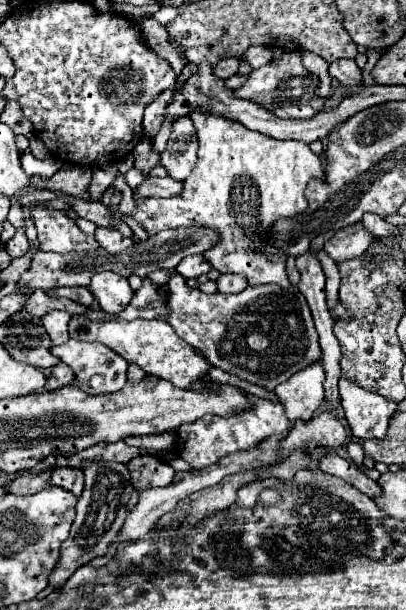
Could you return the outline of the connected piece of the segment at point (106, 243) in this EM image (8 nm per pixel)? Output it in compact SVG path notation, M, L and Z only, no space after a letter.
M98 227L96 229L96 241L102 249L106 249L110 255L118 255L122 253L124 249L130 249L134 245L134 239L130 237L122 237L116 229L110 229L110 227Z

